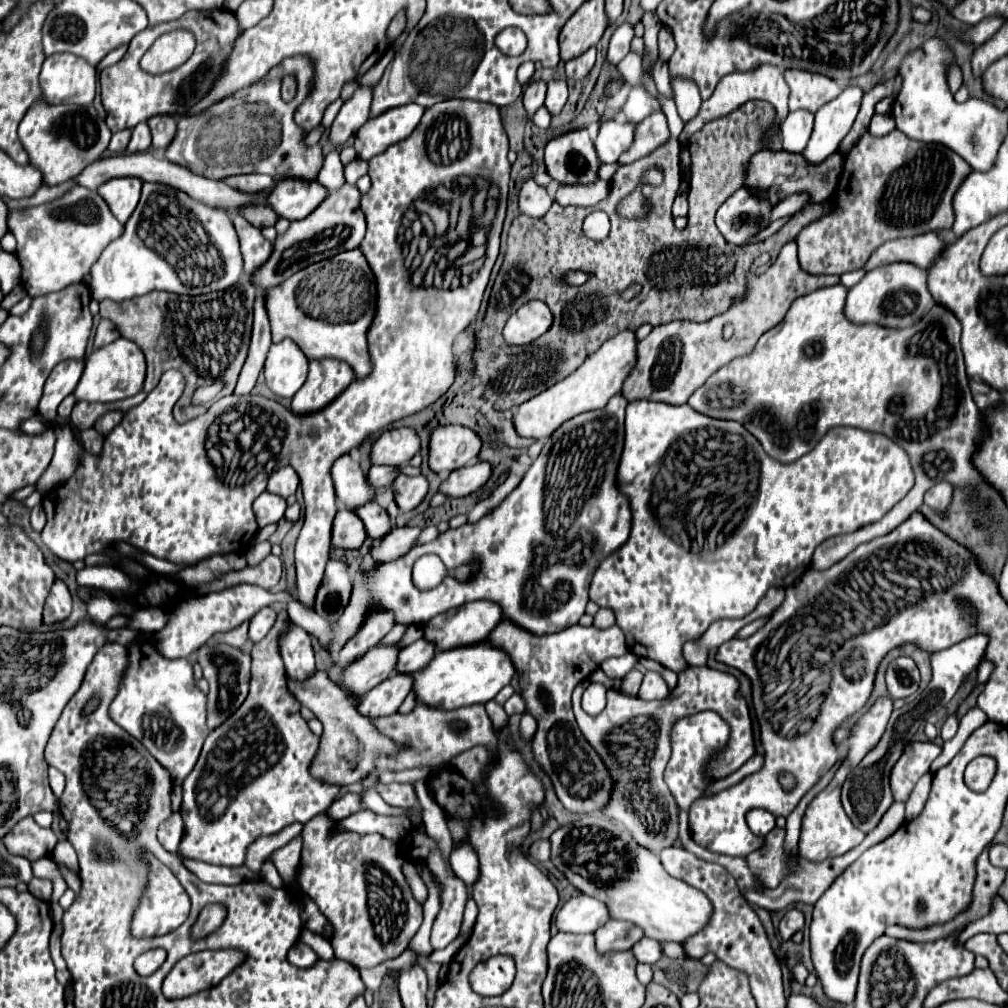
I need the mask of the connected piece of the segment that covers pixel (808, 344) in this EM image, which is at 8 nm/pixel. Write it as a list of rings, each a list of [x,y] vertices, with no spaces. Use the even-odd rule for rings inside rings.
[[[834,285],[798,297],[782,323],[764,333],[752,353],[734,359],[706,379],[688,399],[690,407],[714,419],[732,419],[742,423],[764,447],[764,451],[780,461],[792,463],[812,451],[816,443],[832,427],[856,427],[882,433],[898,443],[910,457],[916,483],[912,495],[906,495],[896,507],[896,519],[908,519],[920,509],[924,491],[934,483],[948,481],[964,489],[984,483],[982,475],[972,467],[972,455],[984,433],[980,411],[970,395],[964,357],[960,349],[960,323],[940,305],[934,305],[916,327],[892,331],[886,327],[856,327],[844,319],[844,299],[848,289]],[[720,385],[738,389],[720,389]]]

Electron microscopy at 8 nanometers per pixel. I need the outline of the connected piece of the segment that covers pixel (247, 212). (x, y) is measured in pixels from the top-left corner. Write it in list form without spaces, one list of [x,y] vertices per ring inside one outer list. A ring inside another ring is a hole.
[[[248,205],[238,211],[246,221],[250,221],[254,227],[268,227],[276,223],[276,213],[268,205]]]

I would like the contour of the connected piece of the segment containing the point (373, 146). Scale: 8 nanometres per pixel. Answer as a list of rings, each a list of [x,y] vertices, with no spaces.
[[[408,103],[388,109],[372,121],[364,123],[356,133],[356,155],[368,161],[386,151],[390,145],[406,139],[420,123],[422,113],[424,107],[420,107],[418,103]]]

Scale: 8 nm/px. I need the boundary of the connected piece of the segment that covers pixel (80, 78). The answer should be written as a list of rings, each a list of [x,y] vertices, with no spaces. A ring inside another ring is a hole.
[[[72,53],[46,57],[40,73],[40,85],[48,103],[90,105],[96,97],[98,71],[86,59]]]

